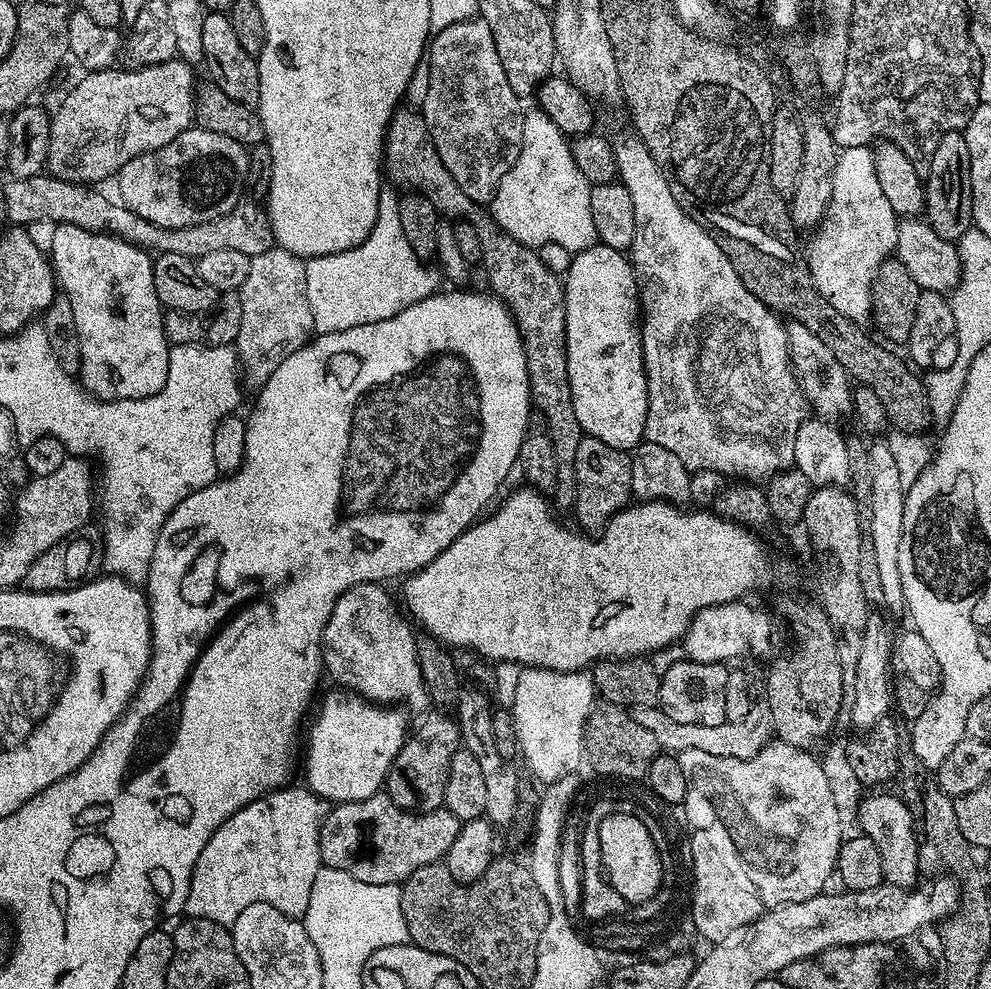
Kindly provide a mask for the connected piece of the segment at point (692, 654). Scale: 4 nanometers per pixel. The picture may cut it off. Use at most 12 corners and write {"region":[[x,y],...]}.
{"region":[[745,602],[702,609],[683,655],[724,664],[771,657],[772,620]]}

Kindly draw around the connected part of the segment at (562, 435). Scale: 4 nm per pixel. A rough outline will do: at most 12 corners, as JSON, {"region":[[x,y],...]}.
{"region":[[419,111],[384,138],[387,179],[468,221],[487,287],[516,319],[532,403],[576,502],[582,433],[568,377],[564,280],[460,189]]}

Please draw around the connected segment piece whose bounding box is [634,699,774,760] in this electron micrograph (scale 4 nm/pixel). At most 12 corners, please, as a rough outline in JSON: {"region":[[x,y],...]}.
{"region":[[767,699],[722,726],[674,722],[637,708],[638,726],[665,753],[754,758],[773,739]]}

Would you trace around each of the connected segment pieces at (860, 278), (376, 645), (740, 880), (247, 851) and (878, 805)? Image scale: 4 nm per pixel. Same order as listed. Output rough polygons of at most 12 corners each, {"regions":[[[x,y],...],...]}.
{"regions":[[[843,149],[806,259],[814,286],[861,326],[900,220],[873,149]],[[380,584],[340,595],[324,666],[349,693],[423,713],[418,636]],[[726,826],[691,833],[691,926],[715,946],[766,905]],[[265,792],[226,818],[184,912],[303,918],[329,801]],[[868,796],[859,831],[878,846],[884,879],[917,887],[920,841],[913,809]]]}

